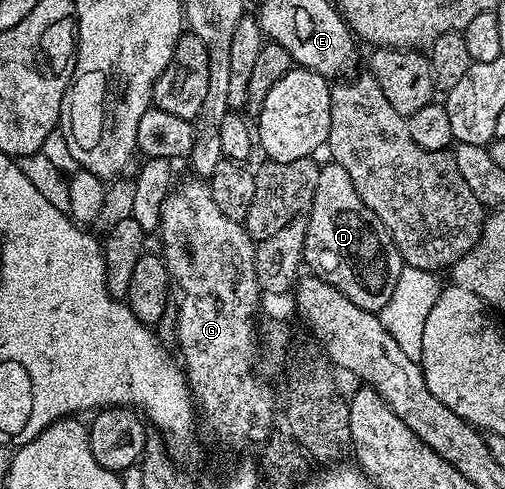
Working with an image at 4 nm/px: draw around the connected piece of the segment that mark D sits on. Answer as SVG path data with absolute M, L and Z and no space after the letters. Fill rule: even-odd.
M333 163L323 164L320 179L316 179L316 195L306 217L306 238L302 260L315 274L336 287L356 307L369 313L381 314L384 303L392 299L396 279L400 279L402 256L392 243L392 235L372 215L372 211L356 195L352 178L344 167Z

